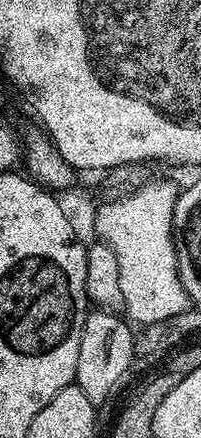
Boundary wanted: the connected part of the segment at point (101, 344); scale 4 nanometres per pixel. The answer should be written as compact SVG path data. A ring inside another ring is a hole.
M94 309L86 316L74 378L76 386L84 389L84 397L88 397L88 401L92 401L95 405L102 405L102 402L113 393L114 386L125 377L130 362L135 362L135 332L130 331L129 326L131 327L131 324L121 314L113 311Z

